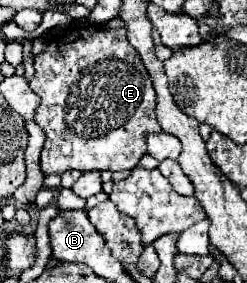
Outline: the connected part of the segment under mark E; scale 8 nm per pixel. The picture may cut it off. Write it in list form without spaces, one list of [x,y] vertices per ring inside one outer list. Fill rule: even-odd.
[[[77,25],[77,27],[69,29],[57,41],[51,41],[47,45],[47,49],[35,57],[35,77],[29,81],[29,85],[41,97],[41,105],[37,107],[37,113],[35,113],[35,123],[47,135],[43,151],[41,151],[41,171],[45,175],[61,175],[61,173],[65,173],[69,169],[77,169],[77,171],[133,169],[141,161],[141,157],[147,153],[147,135],[161,131],[159,123],[155,119],[155,91],[153,91],[153,85],[151,85],[151,77],[149,77],[149,73],[147,73],[147,69],[145,69],[145,65],[141,61],[139,61],[139,65],[135,65],[137,59],[139,59],[139,53],[129,45],[125,33],[127,33],[125,27],[121,27],[121,29],[101,29],[101,27],[95,27],[95,25]]]

